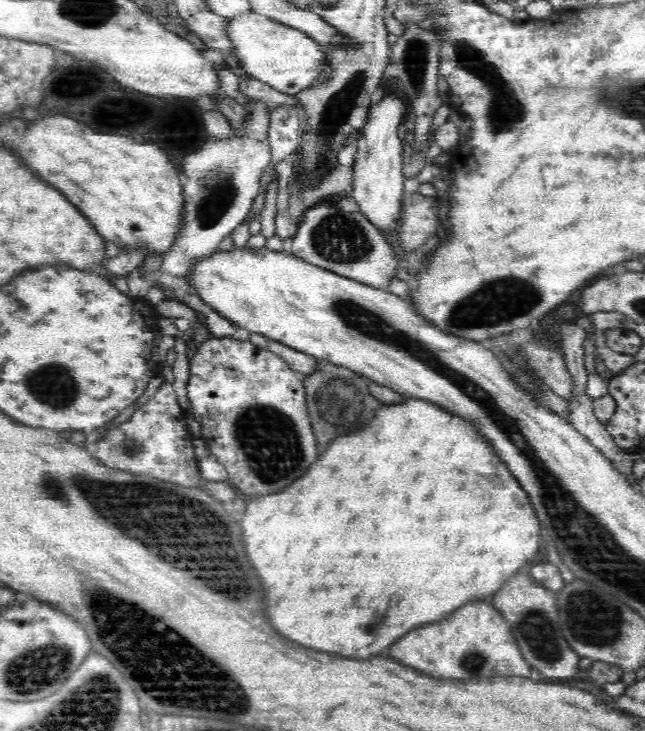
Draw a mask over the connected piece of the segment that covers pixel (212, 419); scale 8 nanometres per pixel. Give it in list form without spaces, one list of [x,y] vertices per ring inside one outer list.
[[[213,337],[198,348],[196,356],[190,358],[190,380],[188,398],[196,410],[193,417],[200,426],[209,444],[210,455],[225,466],[228,482],[237,490],[250,496],[274,494],[290,486],[312,462],[316,462],[316,438],[312,438],[309,424],[307,397],[303,380],[305,374],[290,368],[272,351],[261,349],[247,341],[234,340],[232,337]]]

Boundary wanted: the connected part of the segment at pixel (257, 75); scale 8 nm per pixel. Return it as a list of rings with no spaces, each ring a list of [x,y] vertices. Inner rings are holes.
[[[248,12],[232,16],[225,22],[225,36],[234,49],[238,65],[257,81],[289,95],[296,95],[327,77],[322,44],[317,44],[306,33],[272,20],[260,13]]]

